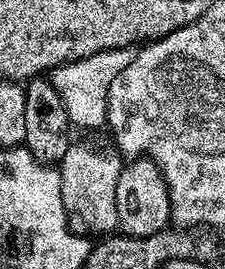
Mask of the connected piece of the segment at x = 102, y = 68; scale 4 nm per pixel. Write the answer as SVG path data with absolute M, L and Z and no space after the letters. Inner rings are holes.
M107 49L97 55L89 55L85 59L70 61L50 70L49 80L61 103L65 103L68 122L72 126L80 125L83 129L103 129L107 124L107 96L109 87L125 67L134 59L136 50Z

